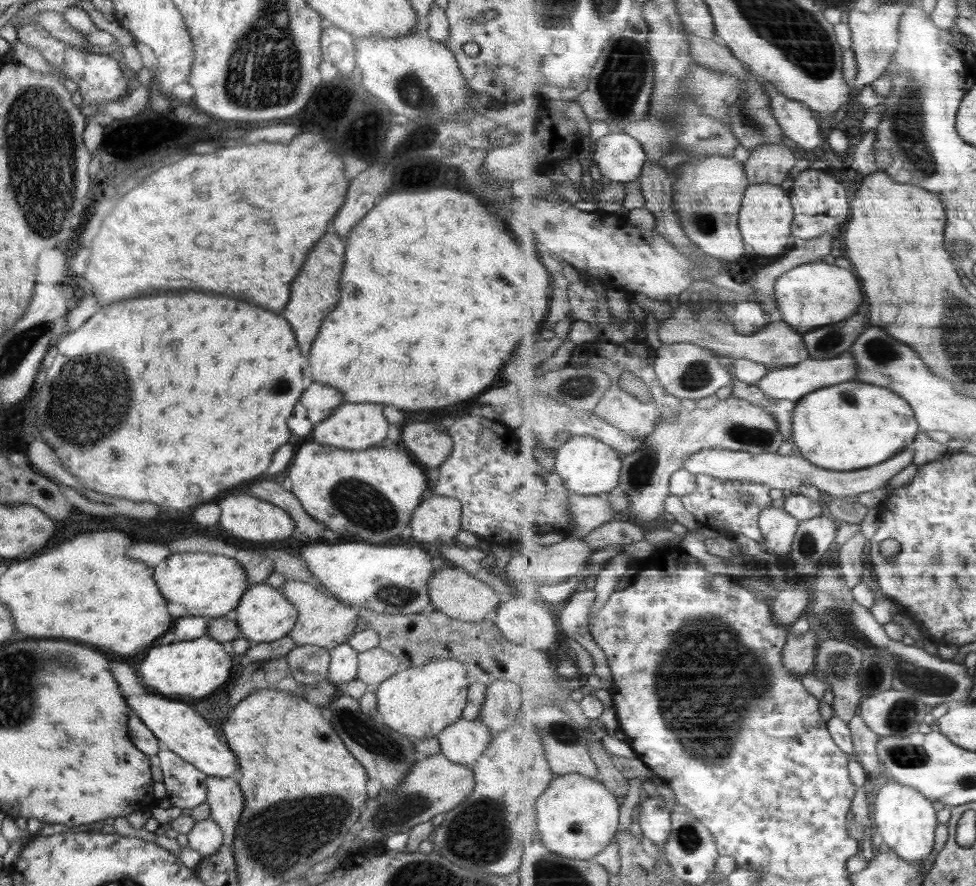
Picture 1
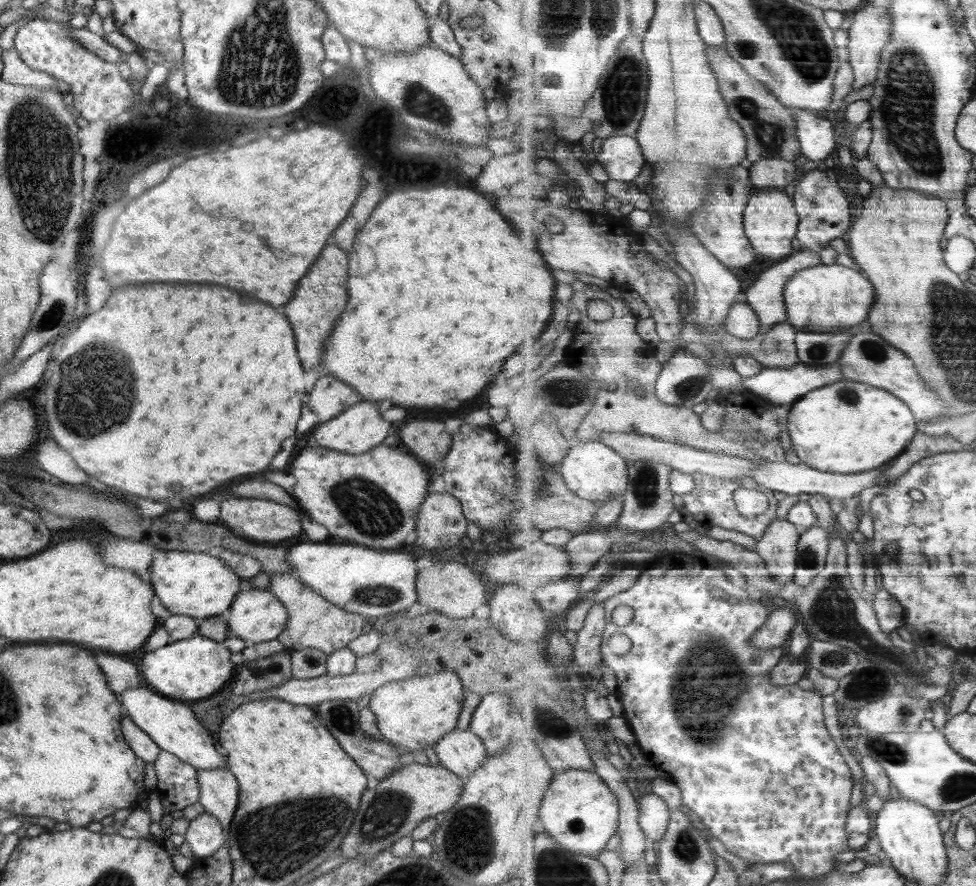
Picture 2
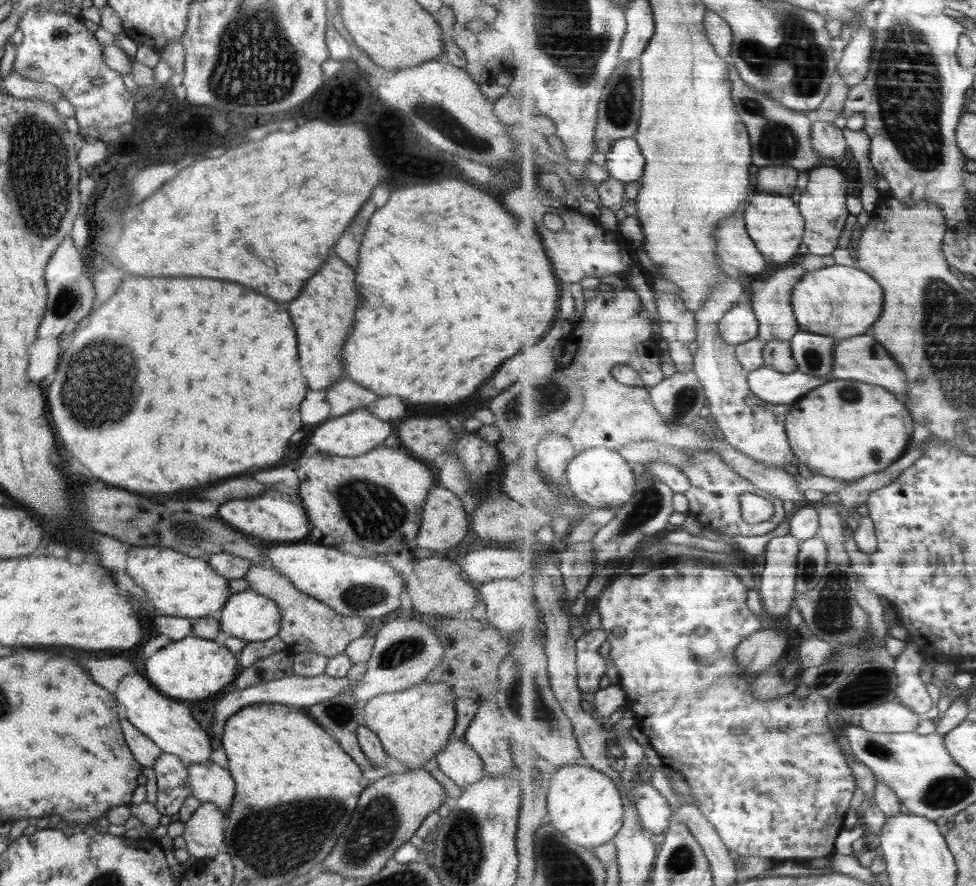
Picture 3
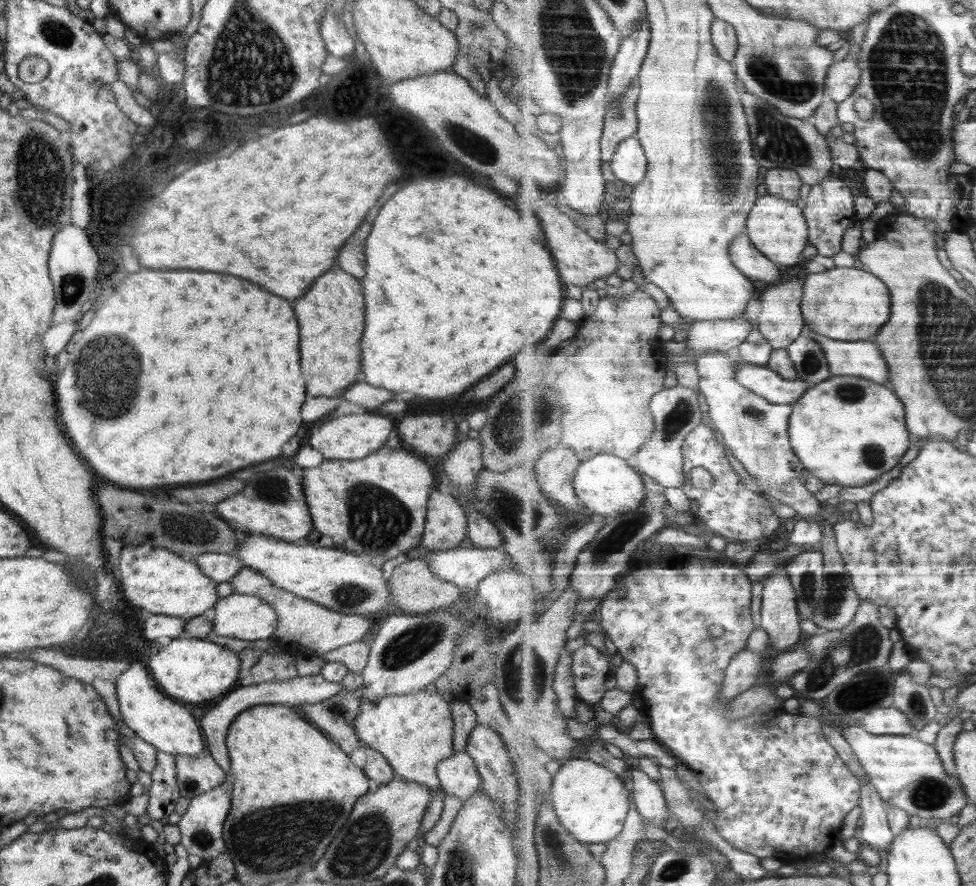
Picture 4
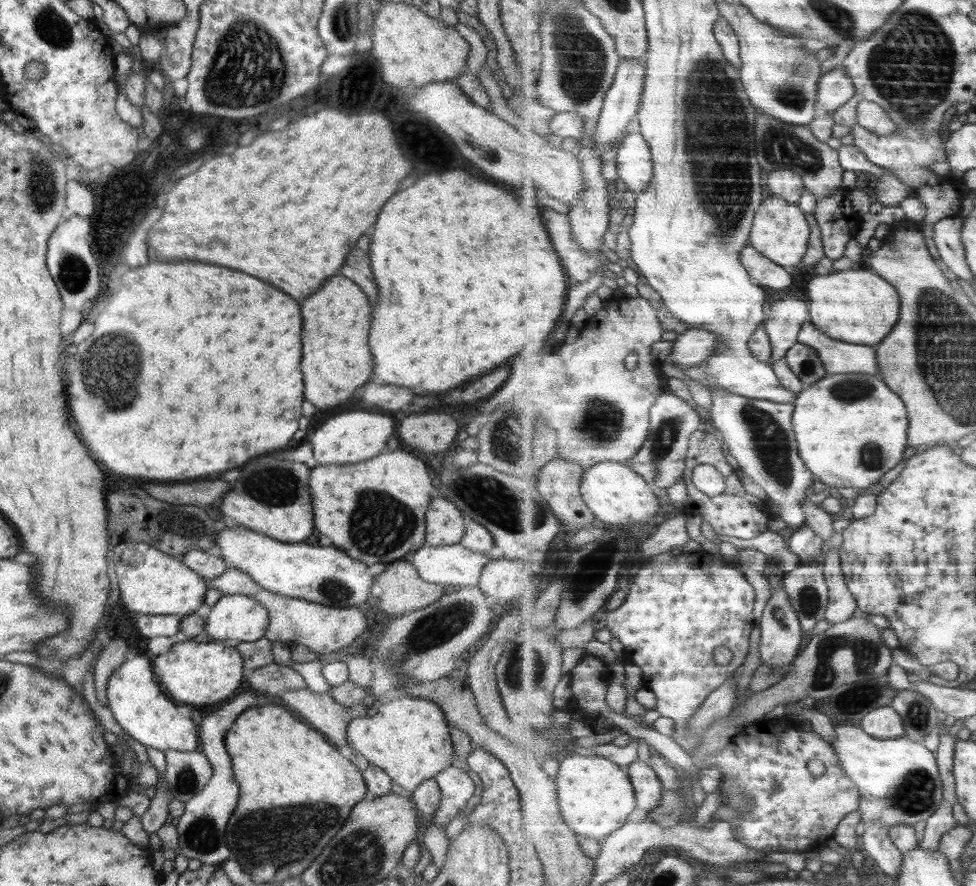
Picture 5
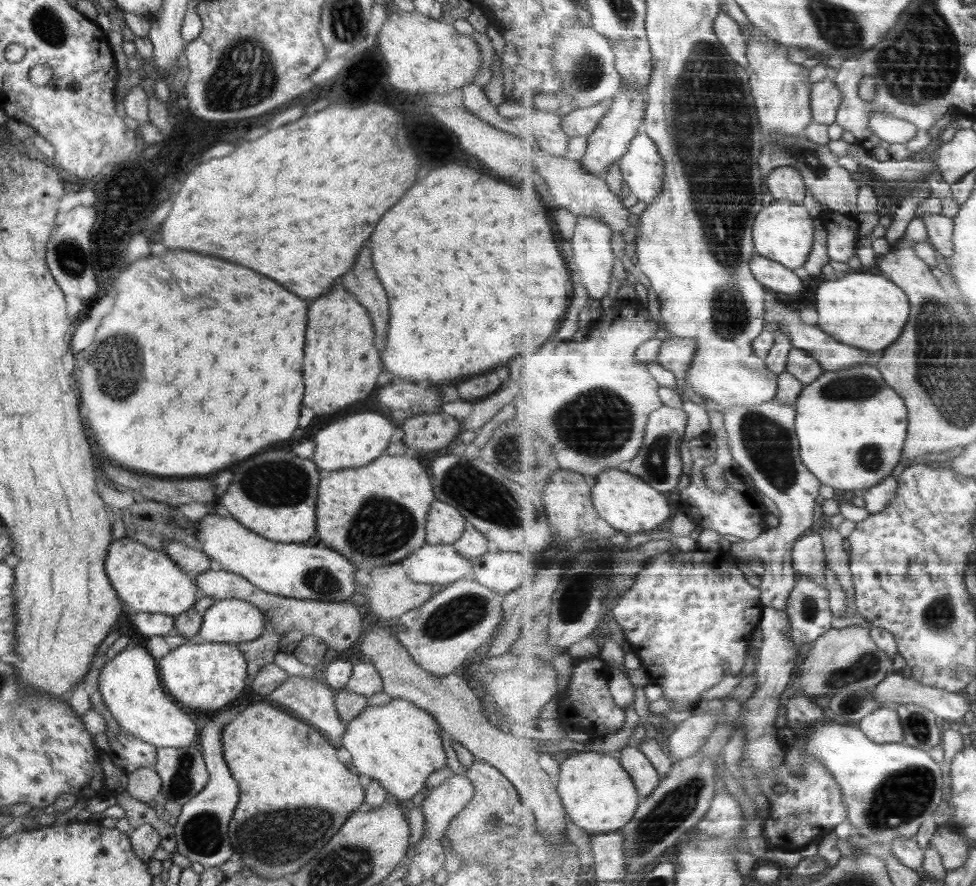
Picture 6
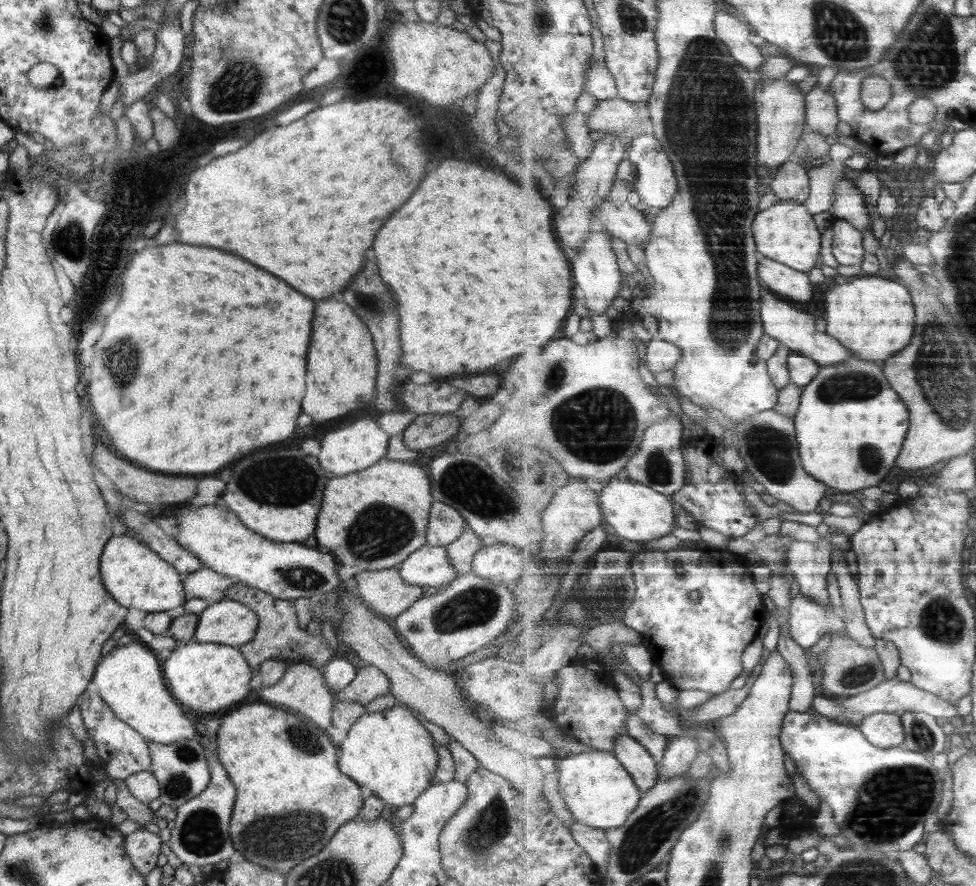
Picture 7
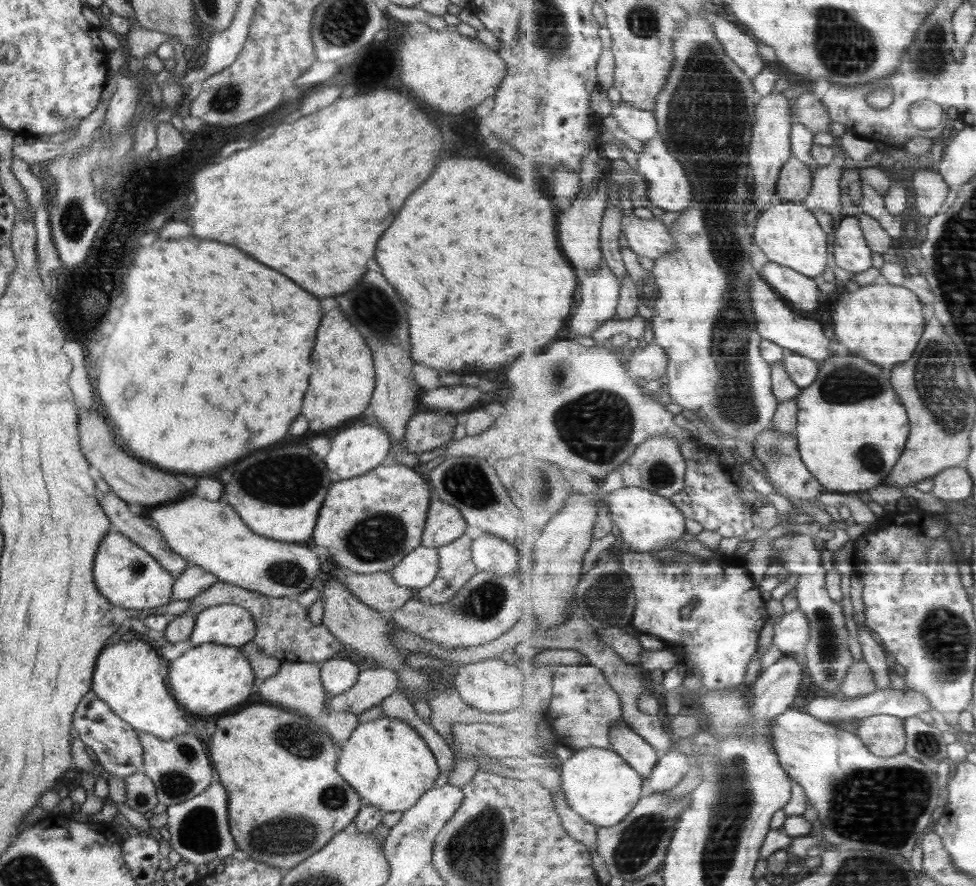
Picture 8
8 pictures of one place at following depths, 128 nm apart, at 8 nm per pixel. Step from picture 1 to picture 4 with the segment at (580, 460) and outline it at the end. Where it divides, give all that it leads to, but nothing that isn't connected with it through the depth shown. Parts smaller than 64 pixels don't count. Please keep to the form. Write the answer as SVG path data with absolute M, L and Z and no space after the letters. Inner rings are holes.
M603 452L583 462L576 473L575 487L586 507L595 514L614 518L638 510L648 498L642 472L630 466L624 457L610 452Z

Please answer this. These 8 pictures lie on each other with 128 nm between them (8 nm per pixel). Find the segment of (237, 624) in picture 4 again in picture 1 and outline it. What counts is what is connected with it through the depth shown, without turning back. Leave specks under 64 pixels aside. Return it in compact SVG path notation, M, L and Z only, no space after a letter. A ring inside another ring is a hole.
M256 583L244 591L236 605L236 623L242 631L242 636L252 643L272 643L288 636L296 625L297 610L293 604L284 598L280 589L266 583Z

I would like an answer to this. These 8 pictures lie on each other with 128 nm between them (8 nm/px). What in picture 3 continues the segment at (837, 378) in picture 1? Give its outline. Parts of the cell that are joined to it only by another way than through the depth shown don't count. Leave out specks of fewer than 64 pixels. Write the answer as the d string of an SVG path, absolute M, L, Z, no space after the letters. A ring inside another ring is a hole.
M764 370L752 372L749 376L751 389L760 398L774 404L788 404L789 406L802 400L816 388L828 384L830 380L834 380L834 376L818 378L818 376L810 376L801 370L792 374Z

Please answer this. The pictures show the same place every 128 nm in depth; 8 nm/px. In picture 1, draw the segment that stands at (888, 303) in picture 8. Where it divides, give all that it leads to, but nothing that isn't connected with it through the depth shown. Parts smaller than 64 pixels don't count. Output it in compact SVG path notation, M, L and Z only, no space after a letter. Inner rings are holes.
M825 261L803 264L794 272L788 272L784 280L780 280L780 288L776 288L776 294L777 312L784 312L784 316L778 314L778 317L804 332L804 335L814 328L827 327L852 318L866 298L862 284L852 270Z

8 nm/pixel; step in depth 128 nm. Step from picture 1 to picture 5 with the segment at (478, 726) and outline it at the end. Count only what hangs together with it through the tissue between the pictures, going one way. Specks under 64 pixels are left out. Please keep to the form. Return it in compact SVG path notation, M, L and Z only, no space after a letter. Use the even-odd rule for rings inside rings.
M452 765L438 773L433 780L441 790L441 799L432 823L446 828L474 796L474 781L467 771Z

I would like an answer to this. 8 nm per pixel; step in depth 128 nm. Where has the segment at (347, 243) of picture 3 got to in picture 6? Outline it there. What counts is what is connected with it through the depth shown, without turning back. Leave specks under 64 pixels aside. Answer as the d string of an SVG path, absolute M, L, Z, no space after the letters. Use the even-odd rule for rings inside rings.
M364 248L354 264L354 268L342 278L342 284L348 292L356 296L356 300L366 308L374 324L374 334L376 334L376 350L384 350L384 340L388 334L388 300L386 292L376 276L376 270L372 268L372 258L370 250Z

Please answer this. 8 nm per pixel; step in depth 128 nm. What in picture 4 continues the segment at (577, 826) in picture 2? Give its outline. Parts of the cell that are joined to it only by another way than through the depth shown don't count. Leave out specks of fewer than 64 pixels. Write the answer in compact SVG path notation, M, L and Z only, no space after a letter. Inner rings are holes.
M571 759L554 768L555 781L551 792L553 806L562 824L578 839L585 843L607 843L618 838L627 826L627 818L633 808L631 790L627 787L626 776L618 776L614 770L594 760Z

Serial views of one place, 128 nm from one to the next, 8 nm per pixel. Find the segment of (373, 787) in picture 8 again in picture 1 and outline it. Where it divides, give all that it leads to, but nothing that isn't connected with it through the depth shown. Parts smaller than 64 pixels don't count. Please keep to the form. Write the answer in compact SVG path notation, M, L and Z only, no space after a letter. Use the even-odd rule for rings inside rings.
M434 659L422 667L411 667L389 676L376 686L377 712L380 721L406 736L437 737L440 731L461 718L469 690L468 668L454 659Z

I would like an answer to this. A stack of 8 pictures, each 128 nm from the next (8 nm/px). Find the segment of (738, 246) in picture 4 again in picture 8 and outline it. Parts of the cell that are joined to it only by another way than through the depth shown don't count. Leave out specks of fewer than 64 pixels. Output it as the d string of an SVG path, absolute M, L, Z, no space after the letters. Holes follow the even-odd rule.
M769 261L760 272L776 291L784 292L790 302L798 304L798 310L814 312L820 308L820 288L817 279L798 272L795 268Z

